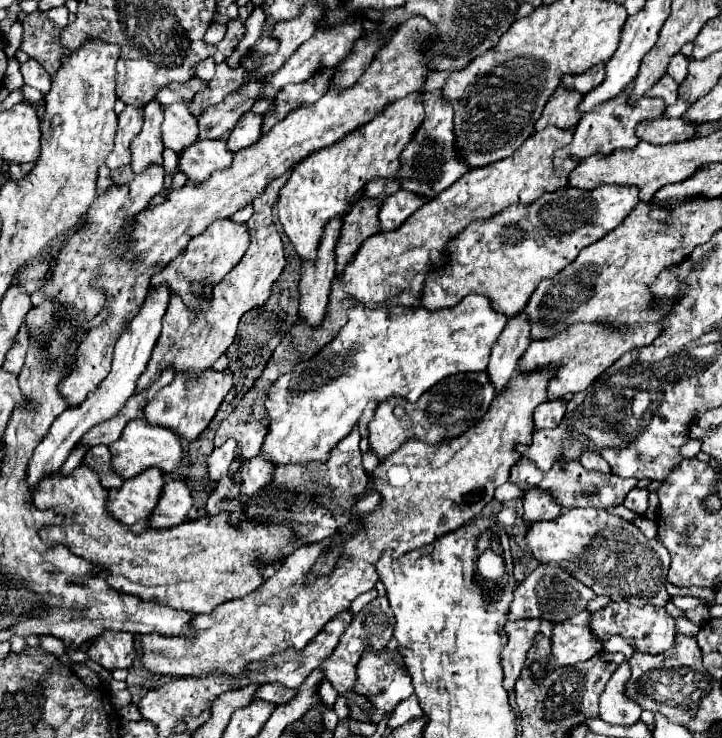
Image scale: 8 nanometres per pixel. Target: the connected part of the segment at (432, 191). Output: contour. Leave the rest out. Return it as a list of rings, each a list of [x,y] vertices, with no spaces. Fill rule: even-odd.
[[[443,90],[421,92],[419,102],[425,106],[425,120],[421,122],[419,130],[415,130],[411,142],[405,146],[401,154],[401,168],[395,180],[403,190],[411,190],[415,194],[423,194],[427,200],[433,200],[437,194],[455,184],[465,172],[469,172],[471,166],[461,160],[459,148],[455,146],[453,108],[451,102],[443,96]]]

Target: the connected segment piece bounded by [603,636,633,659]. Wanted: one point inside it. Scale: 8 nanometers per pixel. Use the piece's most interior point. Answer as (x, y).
(616, 643)

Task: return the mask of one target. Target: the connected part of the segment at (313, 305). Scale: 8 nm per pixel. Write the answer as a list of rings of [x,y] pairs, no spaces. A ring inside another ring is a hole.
[[[335,218],[325,226],[323,240],[319,244],[317,262],[303,262],[299,280],[299,318],[317,328],[325,314],[331,294],[331,282],[335,280],[335,242],[339,236],[341,218]]]

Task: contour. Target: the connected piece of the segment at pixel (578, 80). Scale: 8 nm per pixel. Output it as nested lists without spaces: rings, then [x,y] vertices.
[[[597,64],[583,74],[565,74],[561,78],[561,86],[567,90],[575,90],[579,94],[587,94],[605,78],[605,64]]]

